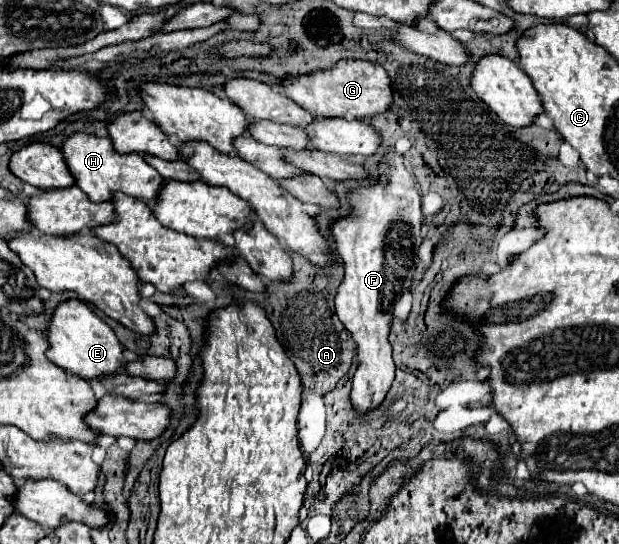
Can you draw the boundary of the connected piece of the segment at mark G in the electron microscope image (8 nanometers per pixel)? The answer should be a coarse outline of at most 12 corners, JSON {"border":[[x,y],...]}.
{"border":[[338,60],[276,88],[314,116],[392,104],[382,66]]}

